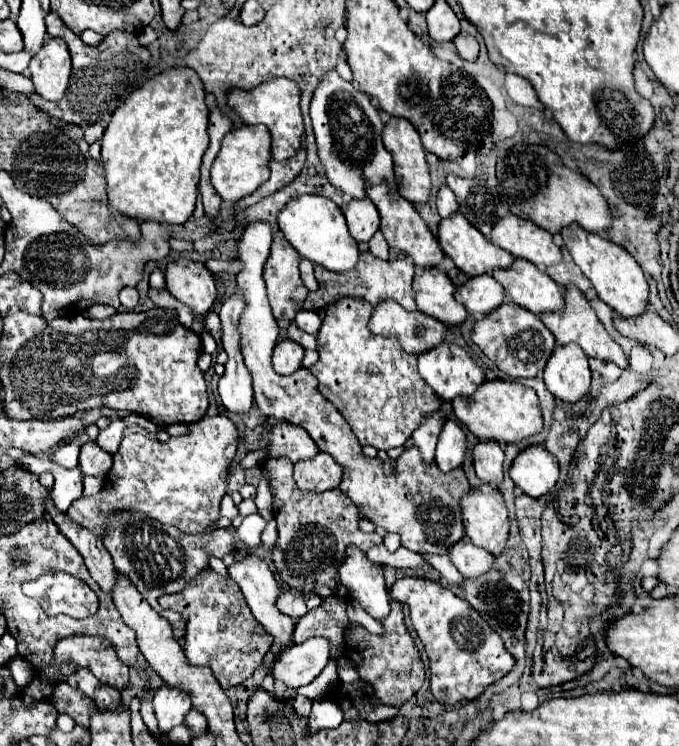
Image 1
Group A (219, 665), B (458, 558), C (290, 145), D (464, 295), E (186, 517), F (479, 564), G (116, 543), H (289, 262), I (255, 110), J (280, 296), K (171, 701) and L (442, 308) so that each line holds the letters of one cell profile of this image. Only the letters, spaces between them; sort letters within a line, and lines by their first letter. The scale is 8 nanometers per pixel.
A
B F
C I
D
E
G
H J
K
L

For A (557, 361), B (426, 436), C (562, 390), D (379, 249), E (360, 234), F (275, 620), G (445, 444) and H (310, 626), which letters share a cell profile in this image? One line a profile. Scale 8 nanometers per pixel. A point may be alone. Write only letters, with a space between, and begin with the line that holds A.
A C
B
D
E
F
G
H

